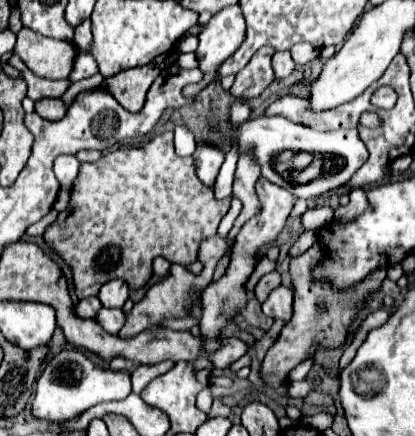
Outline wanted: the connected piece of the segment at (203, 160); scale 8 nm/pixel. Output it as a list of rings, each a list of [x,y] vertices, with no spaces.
[[[202,144],[202,146],[196,148],[192,158],[194,158],[194,168],[196,168],[196,174],[198,174],[200,182],[204,182],[206,186],[212,186],[216,182],[218,170],[224,162],[222,150],[218,150],[214,146],[208,146],[208,144]]]

